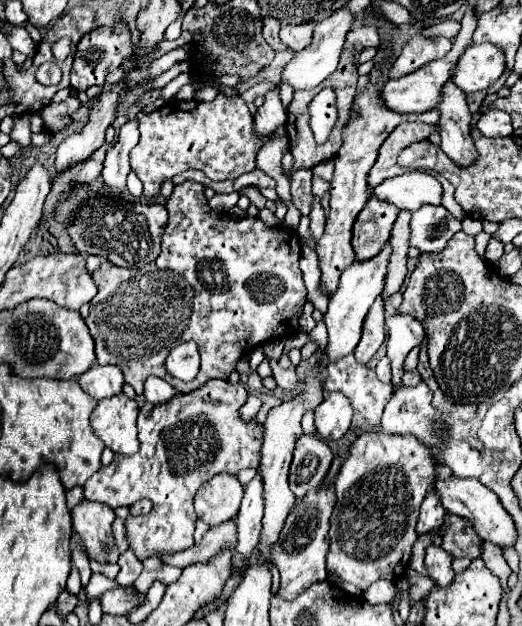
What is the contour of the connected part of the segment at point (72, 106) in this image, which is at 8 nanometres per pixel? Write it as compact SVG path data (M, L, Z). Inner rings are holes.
M68 97L66 101L62 103L48 103L44 109L42 109L42 117L44 117L44 127L50 131L50 133L56 133L58 129L64 129L68 125L68 121L62 121L64 115L74 115L74 111L80 107L80 101L78 97Z

